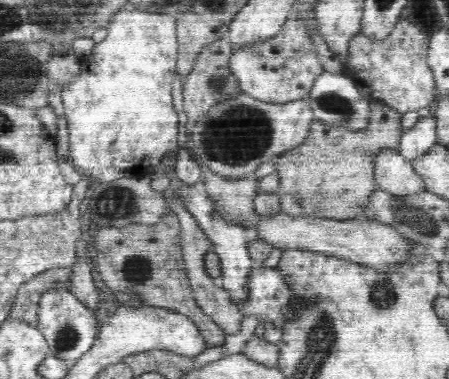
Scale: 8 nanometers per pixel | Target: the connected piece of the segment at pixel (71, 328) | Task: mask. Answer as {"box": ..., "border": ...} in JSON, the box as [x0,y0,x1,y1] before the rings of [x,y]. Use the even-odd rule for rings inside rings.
{"box":[37,286,100,362],"border":[[[61,286],[48,289],[41,296],[37,319],[37,327],[48,343],[49,352],[68,362],[76,362],[85,352],[88,352],[99,333],[100,323],[94,311],[76,298],[69,289]]]}

